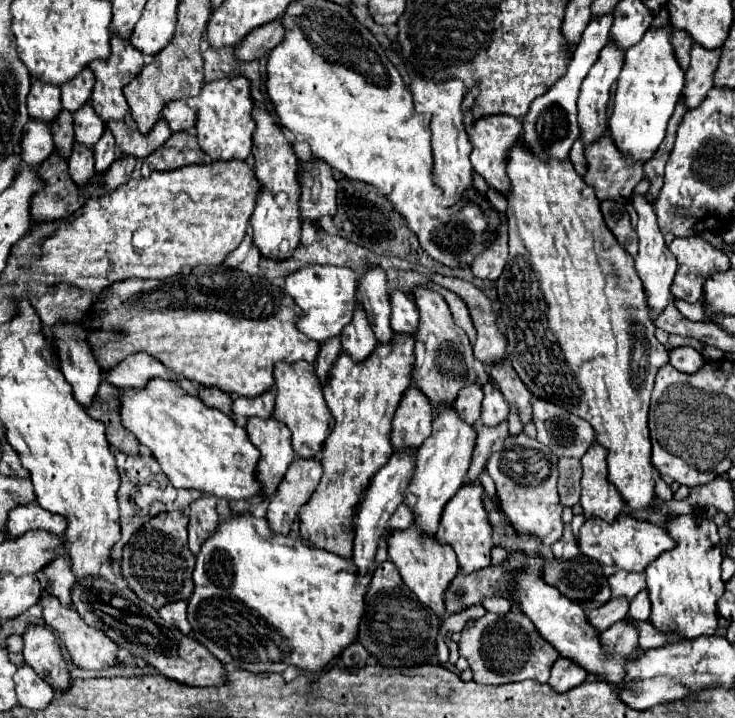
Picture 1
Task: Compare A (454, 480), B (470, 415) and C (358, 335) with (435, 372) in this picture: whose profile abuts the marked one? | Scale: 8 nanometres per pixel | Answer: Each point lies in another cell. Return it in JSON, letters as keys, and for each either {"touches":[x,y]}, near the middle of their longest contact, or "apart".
{"A":{"touches":[444,403]},"B":{"touches":[464,386]},"C":"apart"}

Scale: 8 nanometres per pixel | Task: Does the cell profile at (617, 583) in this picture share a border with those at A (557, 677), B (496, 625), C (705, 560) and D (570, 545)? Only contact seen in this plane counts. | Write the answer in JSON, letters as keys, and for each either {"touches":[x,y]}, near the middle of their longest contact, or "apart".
{"A":"apart","B":"apart","C":{"touches":[645,579]},"D":"apart"}

